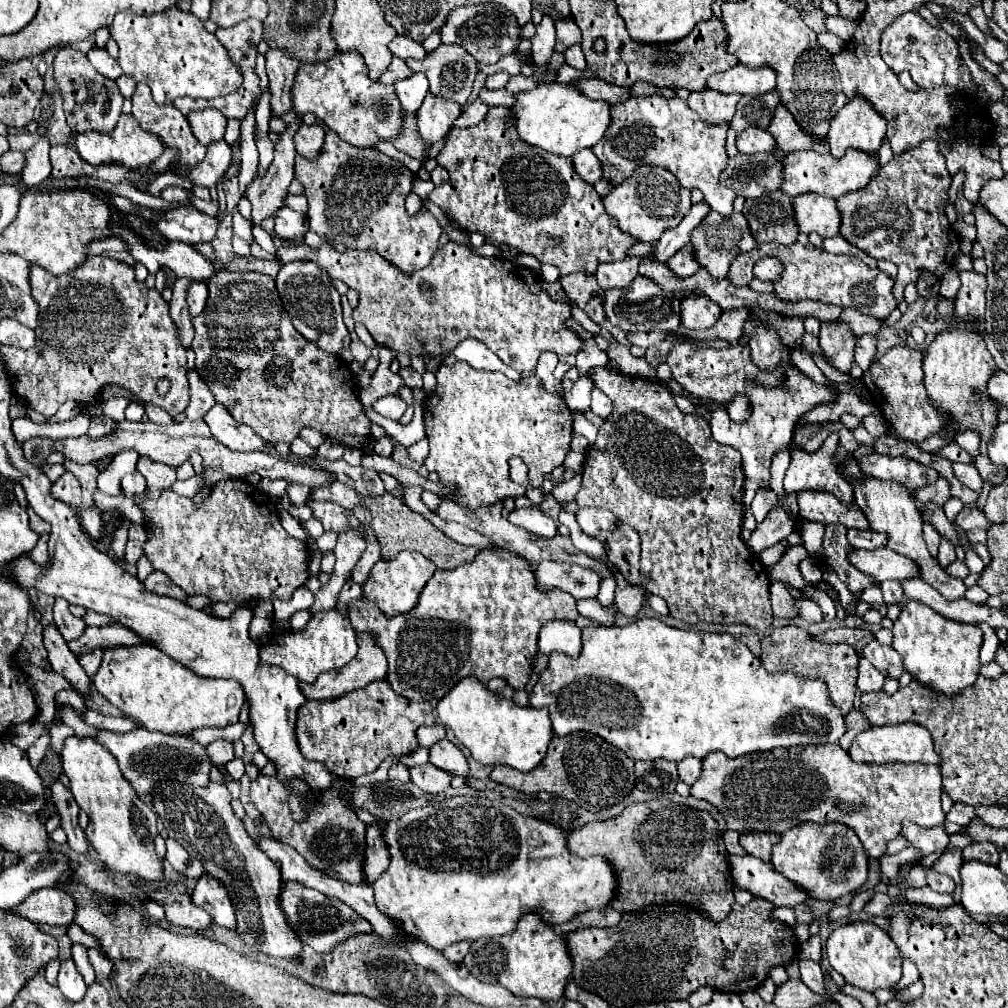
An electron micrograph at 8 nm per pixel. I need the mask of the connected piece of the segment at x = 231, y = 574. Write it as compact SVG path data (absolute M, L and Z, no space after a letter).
M219 480L211 494L203 502L193 502L189 498L177 496L171 488L161 490L159 498L149 498L147 488L141 494L133 494L133 504L143 512L147 542L143 544L143 554L149 558L155 570L165 572L179 588L189 596L209 596L213 602L235 602L251 604L261 600L291 600L293 592L301 588L309 574L309 552L307 544L291 538L277 516L275 506L269 496L257 492L245 480Z

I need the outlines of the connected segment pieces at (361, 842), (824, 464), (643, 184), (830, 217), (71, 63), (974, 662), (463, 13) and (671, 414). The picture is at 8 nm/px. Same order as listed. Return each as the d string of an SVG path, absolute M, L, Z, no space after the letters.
M261 774L257 780L251 782L251 800L265 818L265 822L271 828L271 834L275 840L293 846L313 868L325 872L331 878L337 878L347 884L369 884L363 872L363 858L365 858L365 824L355 816L353 808L347 808L349 802L339 796L337 790L329 788L323 792L319 802L311 804L309 814L303 820L293 820L291 808L289 808L289 796L291 792L305 794L307 784L303 780L287 780L281 782L277 776L265 776Z
M829 436L817 452L793 450L791 464L785 474L785 492L825 490L843 502L853 502L853 488L839 472L837 436Z
M641 166L627 180L617 184L611 194L603 198L605 210L619 222L623 232L629 232L641 242L657 240L667 228L675 228L691 208L689 190L667 172L663 166Z
M811 194L797 196L795 198L795 220L799 220L799 230L803 234L817 230L819 236L829 238L829 236L837 236L841 230L841 214L837 210L837 202L825 196L811 196Z
M61 48L53 62L55 80L57 86L63 92L63 110L67 116L67 124L73 128L73 132L81 134L85 130L95 132L111 132L121 116L123 96L115 84L115 80L103 78L95 68L89 64L87 56L73 50L73 48Z
M915 600L901 606L901 614L893 626L893 648L903 656L905 668L917 682L949 696L961 692L977 680L981 642L983 632L979 626L947 620Z
M495 2L477 4L477 6L461 6L455 8L441 30L443 44L459 44L463 46L477 62L495 64L499 58L507 54L515 54L519 40L523 38L523 28L517 24L517 18L507 12L503 6Z
M595 368L591 372L591 380L595 382L599 390L603 390L613 400L613 412L605 420L605 424L599 428L597 442L587 450L587 458L583 462L583 474L581 474L583 476L581 490L577 494L579 508L585 508L585 506L607 508L621 522L629 524L631 528L639 532L641 536L641 586L647 592L661 596L667 602L673 618L683 620L687 624L697 624L697 622L747 624L757 630L767 630L773 622L773 612L771 612L771 602L769 602L769 576L767 576L767 570L759 564L759 560L757 560L757 568L751 568L751 550L741 540L741 524L743 524L741 498L743 498L743 480L745 480L743 468L741 468L741 454L731 446L723 446L715 442L711 436L709 422L701 414L683 414L673 400L673 392L663 382L649 380L649 378L631 378L619 370L607 370L607 368Z

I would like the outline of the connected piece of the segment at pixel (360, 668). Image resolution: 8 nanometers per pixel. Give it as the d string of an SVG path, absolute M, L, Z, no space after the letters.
M357 632L357 644L359 644L359 654L355 656L355 660L351 660L351 664L345 664L339 670L323 672L313 684L307 684L307 682L299 684L303 688L303 694L307 696L307 700L333 700L333 698L343 696L345 692L363 688L369 682L383 680L387 676L387 672L389 672L387 656L385 656L383 648L379 648L379 644L375 640L375 634L371 634L371 632Z

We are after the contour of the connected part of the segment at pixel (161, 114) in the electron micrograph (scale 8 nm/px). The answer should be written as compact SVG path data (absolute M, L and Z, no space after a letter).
M137 84L135 94L133 94L131 100L133 100L133 116L139 122L139 126L143 130L147 130L147 132L153 132L153 134L161 136L161 140L169 148L177 148L179 150L179 160L177 160L179 166L195 166L197 162L203 160L207 148L203 144L199 144L199 140L195 140L187 118L173 104L163 104L163 106L155 104L153 98L151 98L151 90L147 86L143 86L143 84Z

